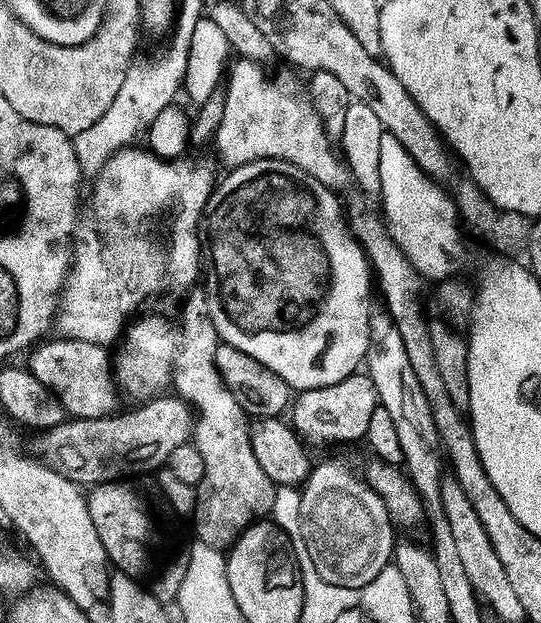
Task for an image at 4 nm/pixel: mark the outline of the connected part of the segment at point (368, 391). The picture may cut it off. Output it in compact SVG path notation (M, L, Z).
M353 374L342 378L342 382L334 382L334 386L300 392L290 404L290 423L304 442L325 440L328 444L338 444L342 440L363 441L370 414L374 414L377 406L372 379L367 374Z

